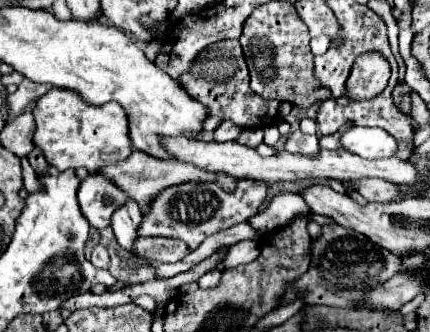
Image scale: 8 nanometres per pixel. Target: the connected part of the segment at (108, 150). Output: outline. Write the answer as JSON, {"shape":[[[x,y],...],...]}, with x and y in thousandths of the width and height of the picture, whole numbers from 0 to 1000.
{"shape":[[[123,265],[86,301],[77,349],[86,373],[81,440],[100,452],[109,488],[133,512],[198,500],[207,518],[226,518],[253,494],[291,482],[309,458],[295,343],[272,307],[207,319],[165,271]]]}

